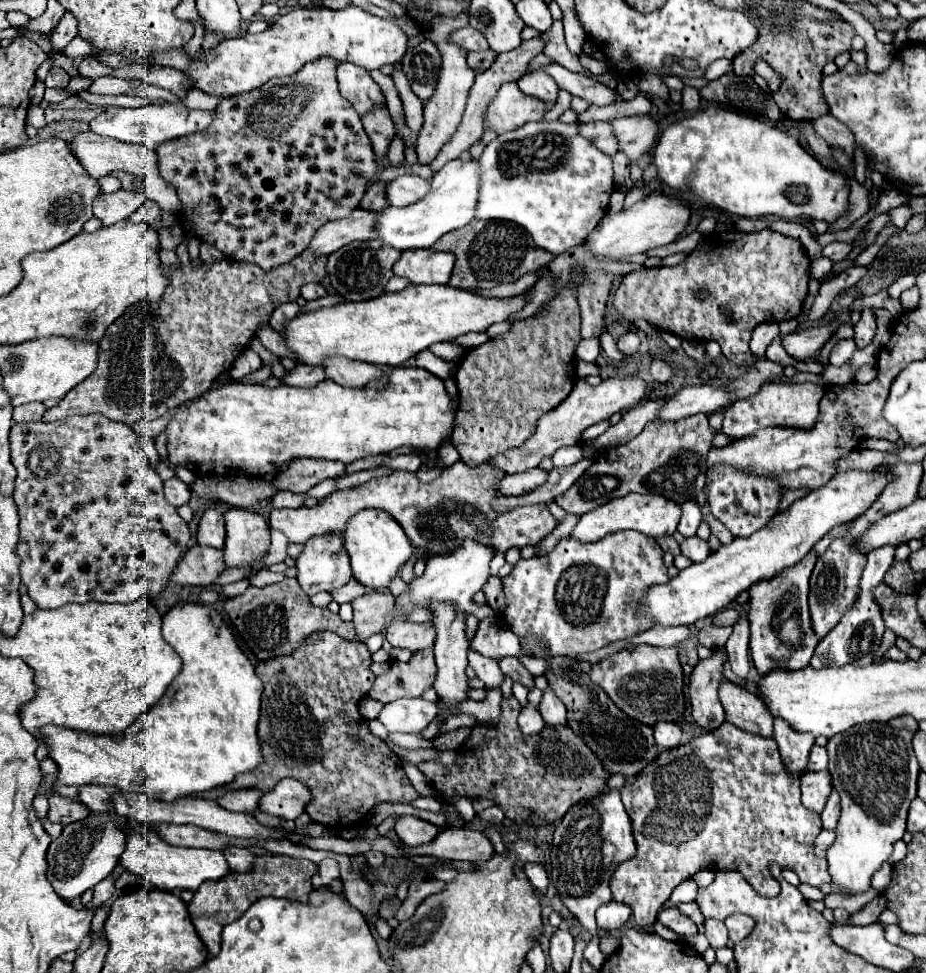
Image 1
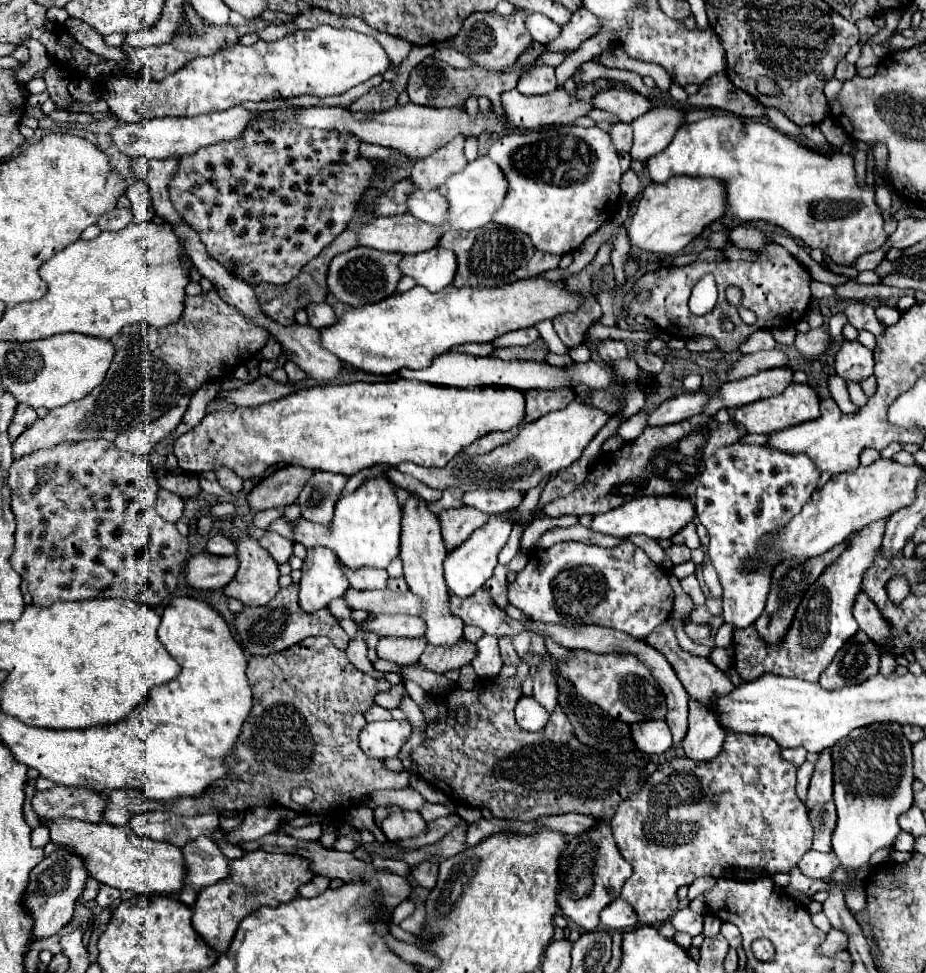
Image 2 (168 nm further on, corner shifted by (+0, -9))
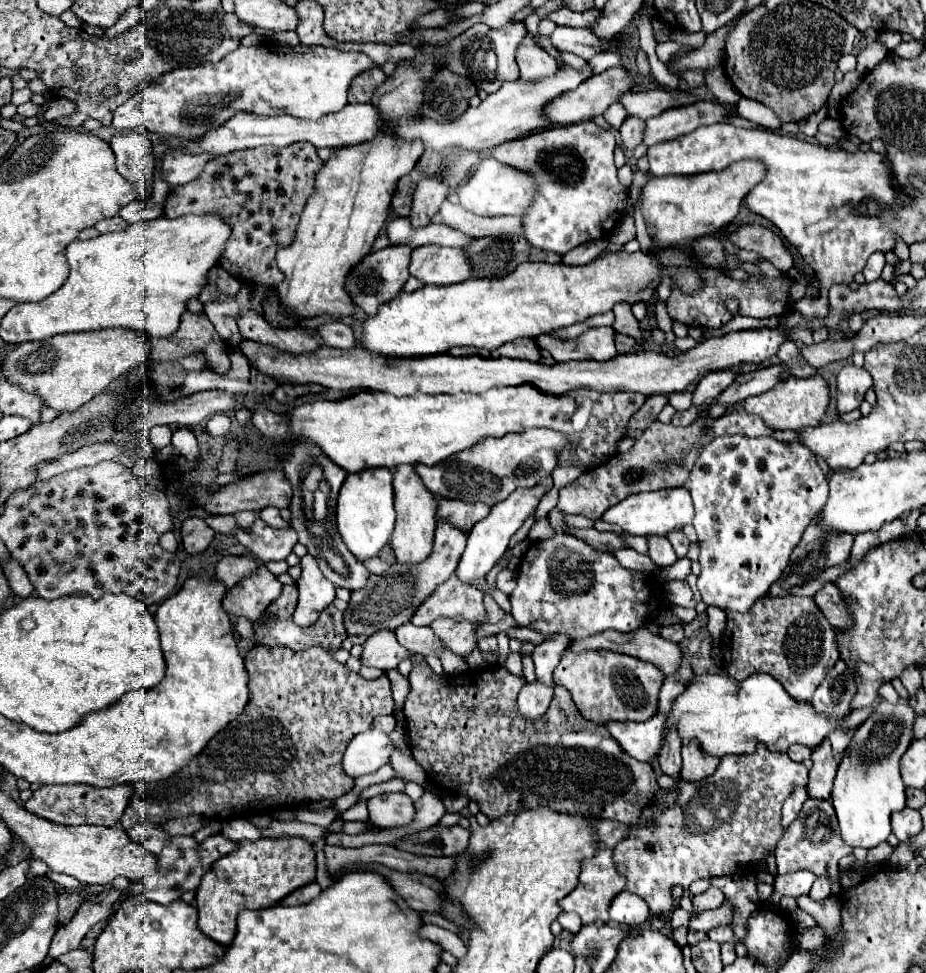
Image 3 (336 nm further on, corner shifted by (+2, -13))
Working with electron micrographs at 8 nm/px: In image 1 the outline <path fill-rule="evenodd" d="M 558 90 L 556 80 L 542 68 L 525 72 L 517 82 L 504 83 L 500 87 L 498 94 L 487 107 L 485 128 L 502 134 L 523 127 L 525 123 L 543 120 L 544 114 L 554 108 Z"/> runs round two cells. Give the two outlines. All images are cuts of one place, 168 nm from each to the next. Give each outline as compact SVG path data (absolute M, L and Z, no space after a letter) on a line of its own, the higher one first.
M542 68L525 72L518 79L517 84L520 91L530 97L536 97L548 103L556 101L559 90L556 80Z
M517 82L504 83L487 107L485 128L497 134L508 133L525 123L543 120L554 104L522 93Z

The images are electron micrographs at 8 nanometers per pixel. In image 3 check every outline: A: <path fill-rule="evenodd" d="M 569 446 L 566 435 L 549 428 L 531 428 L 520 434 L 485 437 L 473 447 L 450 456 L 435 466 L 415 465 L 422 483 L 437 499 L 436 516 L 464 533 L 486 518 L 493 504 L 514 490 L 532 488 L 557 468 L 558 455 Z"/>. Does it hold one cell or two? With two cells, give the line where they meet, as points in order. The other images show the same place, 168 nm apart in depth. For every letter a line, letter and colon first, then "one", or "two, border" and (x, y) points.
A: two, border (436, 498), (441, 496), (461, 499), (466, 502), (481, 501), (490, 507)

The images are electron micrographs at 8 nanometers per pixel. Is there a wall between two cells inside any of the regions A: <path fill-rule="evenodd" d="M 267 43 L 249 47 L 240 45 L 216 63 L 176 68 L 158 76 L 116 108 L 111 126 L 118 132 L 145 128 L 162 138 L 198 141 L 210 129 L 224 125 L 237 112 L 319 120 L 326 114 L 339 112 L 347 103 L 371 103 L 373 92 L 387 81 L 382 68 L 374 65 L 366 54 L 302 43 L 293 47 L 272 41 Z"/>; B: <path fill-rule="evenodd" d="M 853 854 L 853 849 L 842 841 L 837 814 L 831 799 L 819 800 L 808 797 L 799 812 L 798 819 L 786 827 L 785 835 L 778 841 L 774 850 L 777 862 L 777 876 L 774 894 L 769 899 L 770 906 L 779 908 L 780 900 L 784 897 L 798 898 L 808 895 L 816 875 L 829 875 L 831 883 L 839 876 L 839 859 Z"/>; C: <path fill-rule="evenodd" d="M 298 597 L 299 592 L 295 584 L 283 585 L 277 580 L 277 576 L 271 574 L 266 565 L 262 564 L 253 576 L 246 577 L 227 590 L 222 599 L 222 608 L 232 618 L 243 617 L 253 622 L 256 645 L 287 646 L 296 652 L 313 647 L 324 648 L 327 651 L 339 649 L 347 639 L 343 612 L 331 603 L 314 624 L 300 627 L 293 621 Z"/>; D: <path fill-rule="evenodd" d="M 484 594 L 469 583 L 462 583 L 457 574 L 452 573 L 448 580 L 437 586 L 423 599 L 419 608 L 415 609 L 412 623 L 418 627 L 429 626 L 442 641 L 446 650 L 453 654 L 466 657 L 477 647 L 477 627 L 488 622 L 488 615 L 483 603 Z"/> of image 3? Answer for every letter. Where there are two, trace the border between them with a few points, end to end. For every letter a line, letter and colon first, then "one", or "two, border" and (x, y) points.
A: two, border (375, 66), (360, 71), (353, 78), (348, 86), (347, 102)
B: two, border (777, 875), (786, 874), (797, 869), (807, 869), (815, 875)
C: two, border (283, 585), (279, 595), (253, 623)
D: two, border (429, 627), (437, 618), (458, 616), (465, 618), (476, 627)

